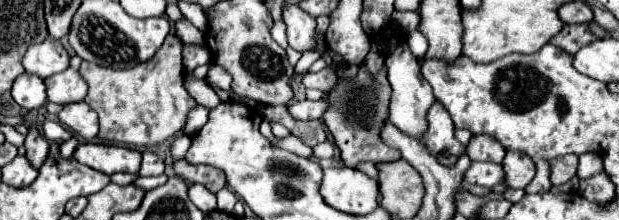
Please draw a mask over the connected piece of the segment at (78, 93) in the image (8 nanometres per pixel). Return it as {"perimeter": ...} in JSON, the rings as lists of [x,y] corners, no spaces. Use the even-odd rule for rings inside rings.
{"perimeter":[[[67,68],[61,74],[49,76],[45,80],[47,86],[47,98],[57,104],[71,104],[71,102],[81,102],[87,94],[87,82],[81,78],[77,70]]]}

